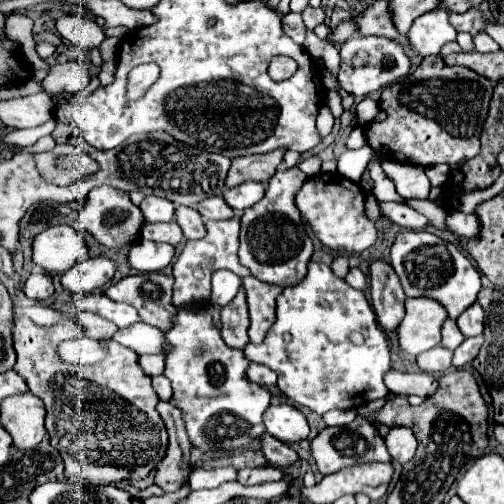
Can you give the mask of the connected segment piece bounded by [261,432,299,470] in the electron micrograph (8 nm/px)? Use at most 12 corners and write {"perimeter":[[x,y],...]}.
{"perimeter":[[261,436],[263,454],[273,468],[291,468],[299,462],[293,448],[281,440]]}

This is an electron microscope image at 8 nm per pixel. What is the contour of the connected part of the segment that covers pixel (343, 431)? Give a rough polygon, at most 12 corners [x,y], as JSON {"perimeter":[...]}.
{"perimeter":[[375,424],[325,428],[311,442],[321,474],[391,462]]}

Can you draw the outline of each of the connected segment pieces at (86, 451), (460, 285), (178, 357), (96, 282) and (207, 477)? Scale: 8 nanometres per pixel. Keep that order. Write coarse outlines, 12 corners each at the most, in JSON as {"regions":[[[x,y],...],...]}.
{"regions":[[[75,320],[13,328],[69,474],[137,482],[167,450],[137,354],[69,366]],[[431,232],[391,246],[405,296],[429,296],[451,318],[481,290],[469,256]],[[205,308],[165,332],[163,374],[191,446],[245,450],[267,388]],[[107,256],[77,262],[61,276],[63,288],[89,294],[109,284],[115,262]],[[231,466],[215,470],[195,468],[189,476],[191,490],[217,488],[237,480]]]}

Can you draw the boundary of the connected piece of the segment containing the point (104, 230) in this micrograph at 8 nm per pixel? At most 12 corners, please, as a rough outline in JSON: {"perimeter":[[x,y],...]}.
{"perimeter":[[89,192],[77,218],[107,248],[139,236],[143,214],[127,192]]}

